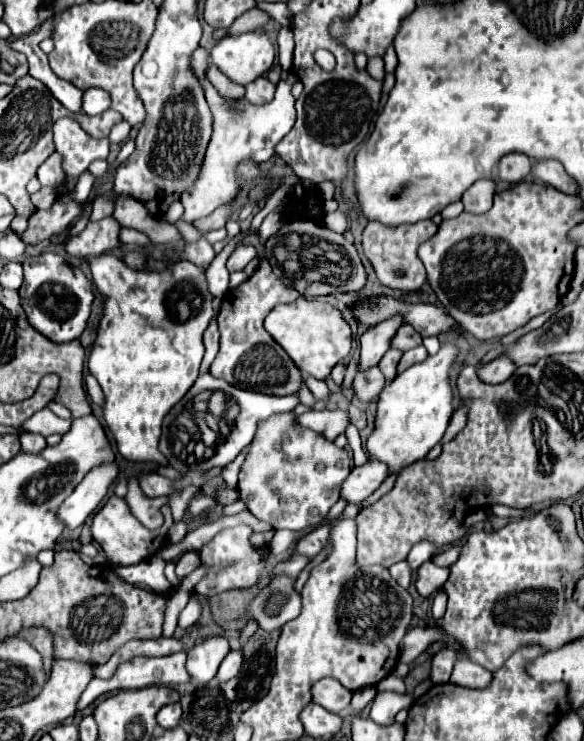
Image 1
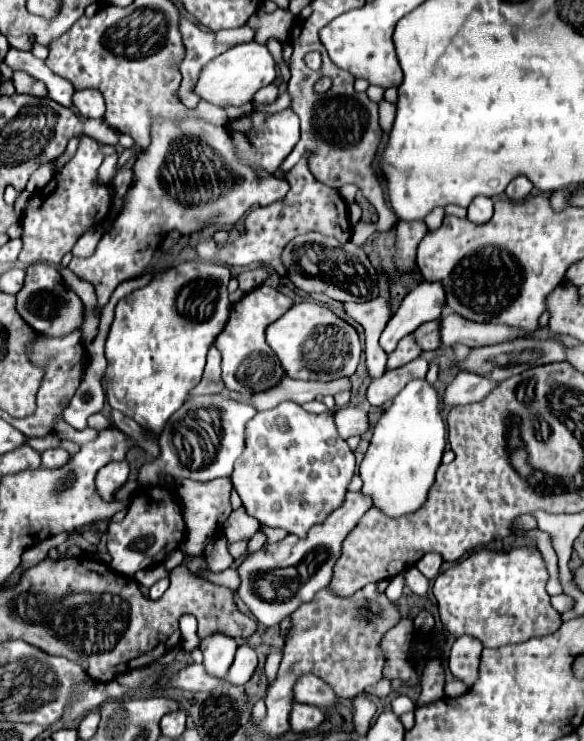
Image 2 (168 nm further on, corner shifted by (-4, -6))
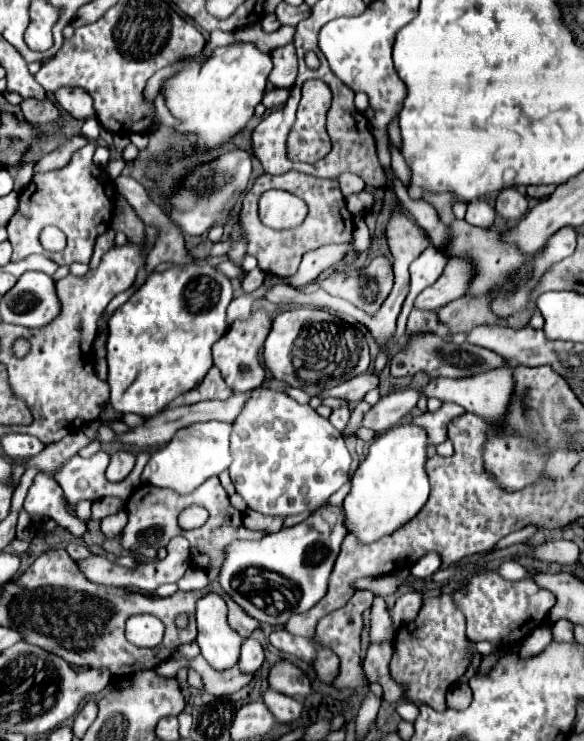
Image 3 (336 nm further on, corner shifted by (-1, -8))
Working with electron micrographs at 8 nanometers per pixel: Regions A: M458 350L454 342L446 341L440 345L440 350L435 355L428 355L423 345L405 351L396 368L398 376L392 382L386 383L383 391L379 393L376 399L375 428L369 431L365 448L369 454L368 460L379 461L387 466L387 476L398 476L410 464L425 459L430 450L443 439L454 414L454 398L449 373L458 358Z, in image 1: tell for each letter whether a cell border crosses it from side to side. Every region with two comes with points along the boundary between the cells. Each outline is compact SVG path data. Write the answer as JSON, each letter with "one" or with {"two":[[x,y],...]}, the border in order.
{"A":{"two":[[428,355],[423,361],[414,363],[398,374]]}}

